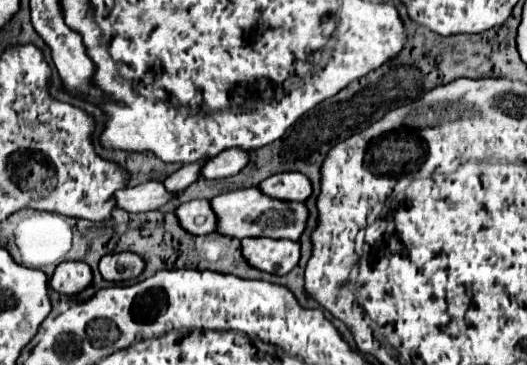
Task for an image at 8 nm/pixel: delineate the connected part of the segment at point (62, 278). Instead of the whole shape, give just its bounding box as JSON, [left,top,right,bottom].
[50,261,92,295]

